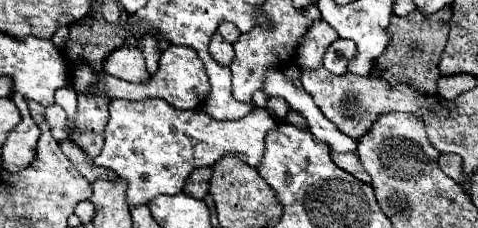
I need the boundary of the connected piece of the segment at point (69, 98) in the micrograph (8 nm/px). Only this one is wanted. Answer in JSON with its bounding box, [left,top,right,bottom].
[56,87,76,135]

